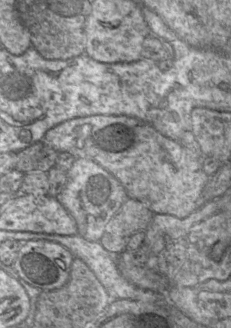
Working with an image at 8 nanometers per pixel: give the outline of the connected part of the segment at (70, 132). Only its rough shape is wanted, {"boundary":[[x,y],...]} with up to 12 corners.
{"boundary":[[126,115],[76,117],[42,141],[96,162],[129,198],[184,219],[203,157]]}

